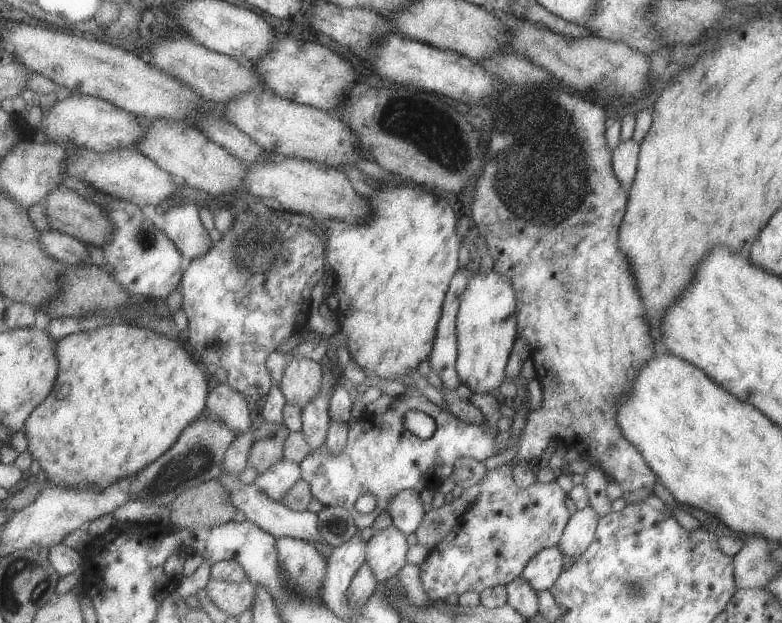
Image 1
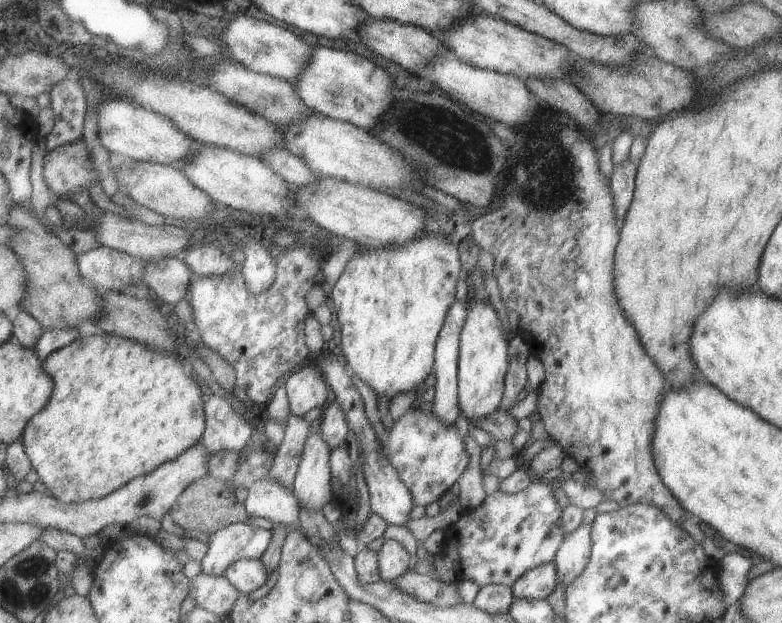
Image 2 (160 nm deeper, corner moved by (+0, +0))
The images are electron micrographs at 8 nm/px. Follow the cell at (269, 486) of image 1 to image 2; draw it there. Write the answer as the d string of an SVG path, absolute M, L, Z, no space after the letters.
M267 476L251 486L244 504L250 516L268 519L273 525L285 524L292 530L303 532L300 503L295 496L294 486L289 488L287 484Z

